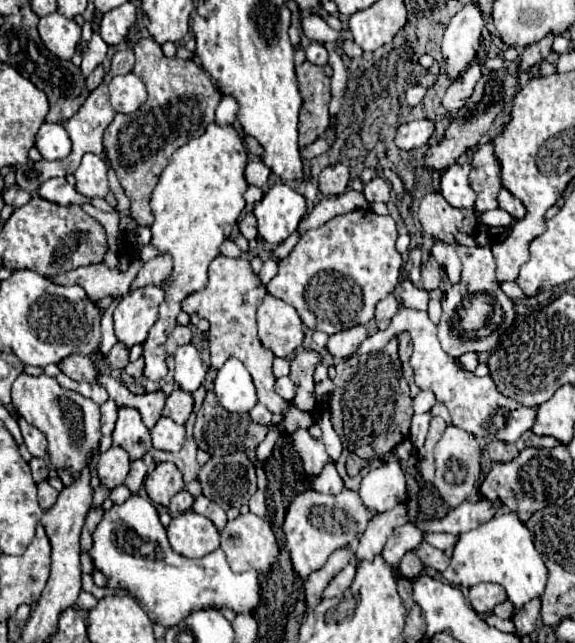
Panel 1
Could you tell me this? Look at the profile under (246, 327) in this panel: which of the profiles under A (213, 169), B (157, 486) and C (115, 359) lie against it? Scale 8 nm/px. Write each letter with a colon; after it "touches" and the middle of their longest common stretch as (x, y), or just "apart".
A: touches (204, 287)
B: apart
C: apart

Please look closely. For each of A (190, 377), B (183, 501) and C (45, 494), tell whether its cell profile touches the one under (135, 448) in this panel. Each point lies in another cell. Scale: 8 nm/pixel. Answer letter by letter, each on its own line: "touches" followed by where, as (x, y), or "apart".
A: apart
B: apart
C: apart

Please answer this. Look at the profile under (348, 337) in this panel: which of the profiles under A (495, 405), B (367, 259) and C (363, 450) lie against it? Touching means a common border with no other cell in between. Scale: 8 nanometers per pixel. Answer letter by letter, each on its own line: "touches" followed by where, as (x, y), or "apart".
A: touches (363, 341)
B: touches (347, 328)
C: touches (346, 358)

